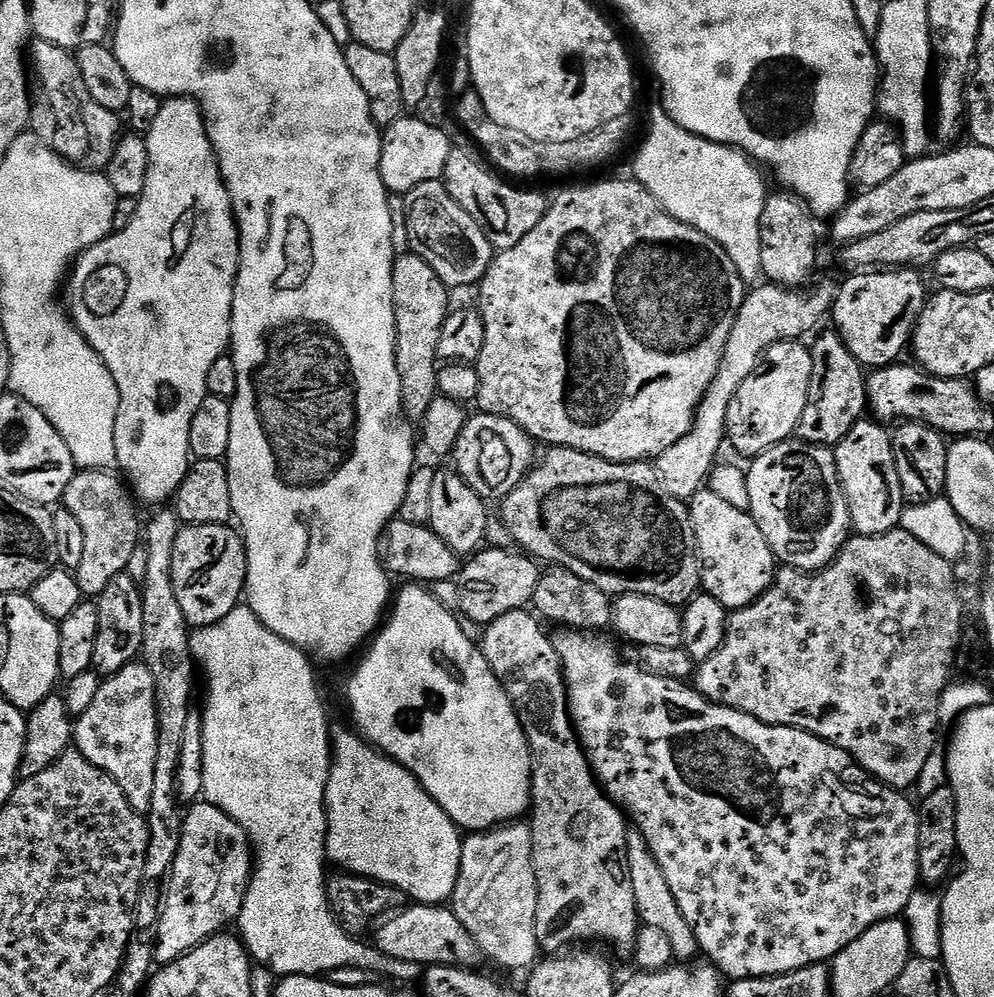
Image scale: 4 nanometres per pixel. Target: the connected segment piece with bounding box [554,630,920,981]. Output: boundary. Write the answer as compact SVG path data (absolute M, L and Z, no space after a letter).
M560 630L557 632L560 633L555 633L554 643L558 650L558 658L562 662L564 685L568 688L568 713L572 716L572 727L576 729L576 736L580 739L580 745L584 747L588 764L592 767L592 773L595 774L596 780L600 783L604 793L626 813L627 819L634 825L635 831L640 832L642 838L646 838L646 846L650 846L650 854L654 854L654 858L658 858L658 866L662 866L662 874L666 874L666 882L670 886L670 890L674 893L674 902L678 902L678 910L682 910L682 918L686 918L686 922L690 922L690 930L694 930L694 938L698 942L701 953L707 957L712 967L720 973L721 977L727 978L729 981L753 980L754 978L790 974L791 972L808 968L811 964L824 964L831 961L832 957L837 956L846 946L850 946L850 942L854 942L854 938L866 934L866 930L870 930L876 924L881 924L883 920L899 917L903 913L906 902L910 902L910 898L918 890L918 885L920 884L920 871L918 870L918 830L920 829L920 818L914 804L911 804L904 797L907 795L903 791L888 788L886 785L881 784L875 776L870 775L861 764L858 764L853 756L848 756L846 750L842 750L838 746L834 746L830 742L826 742L822 738L810 734L806 730L791 728L790 726L767 724L750 714L746 714L742 710L734 710L725 704L715 704L715 702L708 700L700 692L696 691L691 683L666 676L659 676L636 662L627 664L620 657L619 650L616 649L615 642L617 643L617 641L615 639L612 639L613 641L607 640L604 634L597 634L592 630Z

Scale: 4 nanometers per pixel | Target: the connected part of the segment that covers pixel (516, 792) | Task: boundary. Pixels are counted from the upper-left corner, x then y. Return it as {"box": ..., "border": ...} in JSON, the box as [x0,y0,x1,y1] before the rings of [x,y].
{"box":[344,582,532,833],"border":[[[416,582],[405,583],[405,588],[395,593],[394,603],[383,621],[382,627],[373,635],[366,651],[355,661],[356,669],[348,676],[344,684],[344,696],[348,699],[348,708],[352,711],[355,731],[363,736],[373,748],[383,752],[385,756],[397,760],[403,768],[410,770],[414,778],[446,810],[446,814],[456,823],[457,828],[465,833],[486,832],[502,824],[510,824],[521,819],[520,816],[529,811],[532,802],[532,751],[528,745],[526,734],[520,725],[518,714],[494,670],[490,670],[490,662],[486,662],[481,645],[475,640],[466,638],[454,614],[432,596],[427,587]]]}

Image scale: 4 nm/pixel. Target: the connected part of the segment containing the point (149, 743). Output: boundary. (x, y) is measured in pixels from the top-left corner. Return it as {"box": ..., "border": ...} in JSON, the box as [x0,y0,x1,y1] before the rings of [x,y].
{"box":[74,662,158,814],"border":[[[143,662],[127,664],[101,683],[94,703],[84,711],[74,724],[74,748],[98,766],[118,786],[122,786],[122,794],[134,806],[134,810],[147,814],[150,810],[150,793],[154,790],[154,761],[158,758],[158,710],[156,709],[156,691],[154,690],[154,674]]]}

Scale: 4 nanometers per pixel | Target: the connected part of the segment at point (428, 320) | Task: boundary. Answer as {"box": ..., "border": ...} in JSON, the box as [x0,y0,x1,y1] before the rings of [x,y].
{"box":[392,254,450,422],"border":[[[415,254],[397,255],[392,261],[392,301],[396,319],[396,365],[402,386],[404,414],[413,422],[423,421],[430,402],[438,394],[436,374],[438,357],[436,347],[442,338],[442,326],[450,311],[448,285],[430,270],[428,263]]]}

